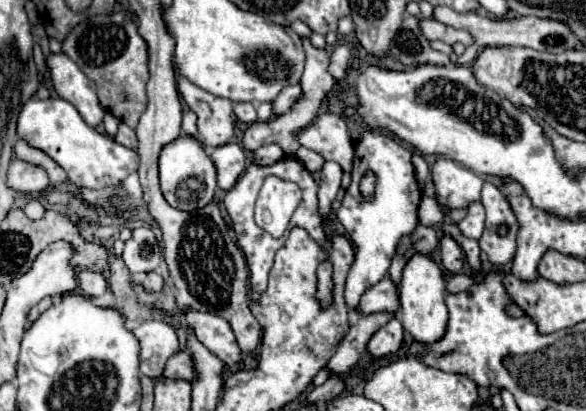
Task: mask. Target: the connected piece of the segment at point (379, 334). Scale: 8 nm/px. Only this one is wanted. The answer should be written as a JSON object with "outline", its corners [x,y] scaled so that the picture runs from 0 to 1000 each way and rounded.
{"outline":[[[671,774],[667,783],[660,783],[654,798],[647,798],[630,837],[626,837],[626,861],[640,866],[640,871],[650,871],[657,861],[667,861],[667,856],[677,856],[688,837],[688,793],[677,774]]]}

